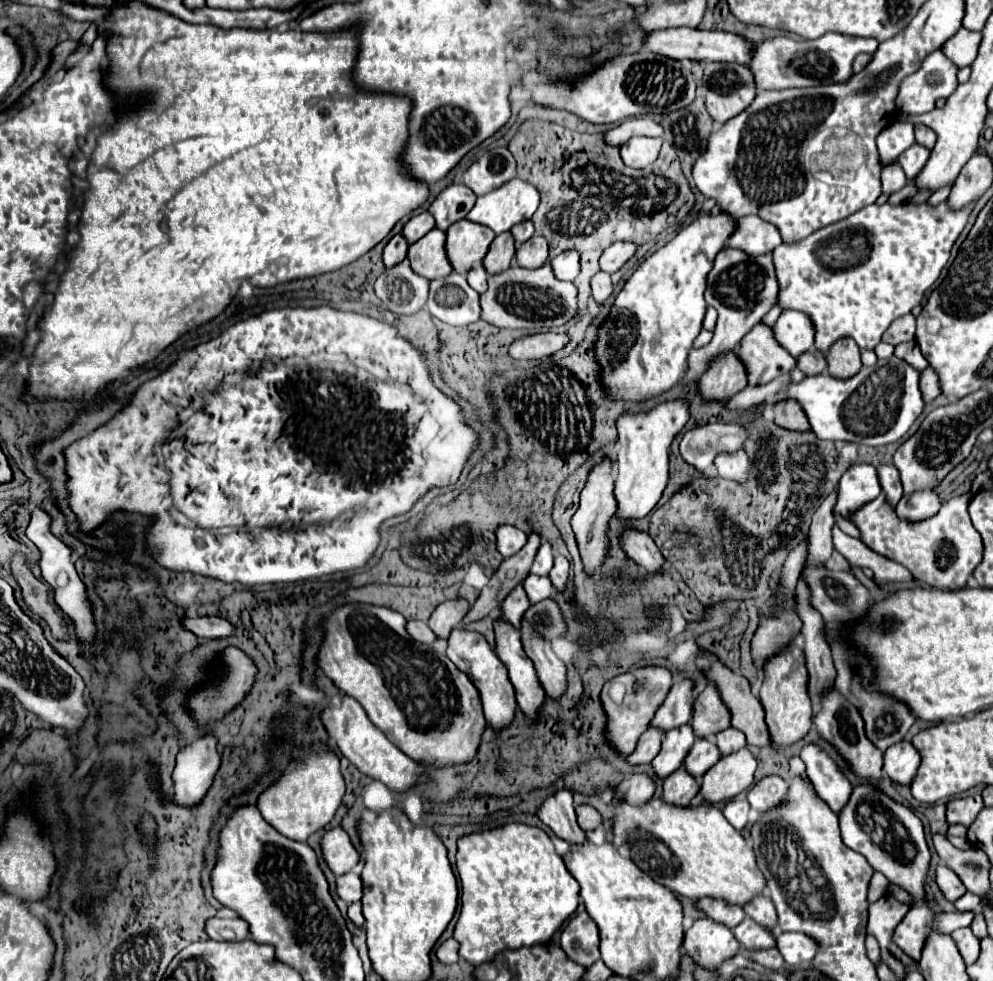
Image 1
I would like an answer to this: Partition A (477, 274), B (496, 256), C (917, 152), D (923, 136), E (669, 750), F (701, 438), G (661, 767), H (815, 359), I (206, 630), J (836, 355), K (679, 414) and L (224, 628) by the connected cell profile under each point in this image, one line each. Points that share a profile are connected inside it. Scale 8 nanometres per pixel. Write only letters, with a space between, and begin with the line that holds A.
A
B
C
D
E G
F
H
I L
J
K

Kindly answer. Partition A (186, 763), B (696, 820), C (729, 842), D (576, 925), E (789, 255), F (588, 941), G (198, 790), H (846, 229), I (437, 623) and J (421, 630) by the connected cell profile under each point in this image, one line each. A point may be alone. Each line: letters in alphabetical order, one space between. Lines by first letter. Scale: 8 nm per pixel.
A G
B C
D F
E H
I
J

